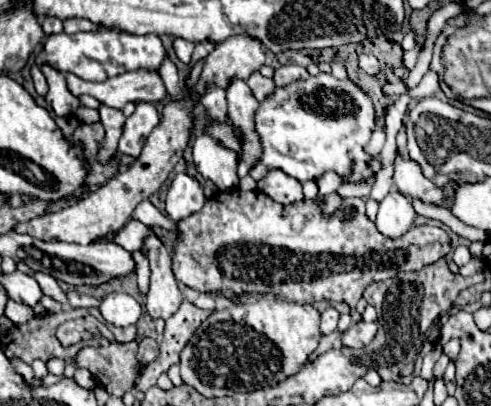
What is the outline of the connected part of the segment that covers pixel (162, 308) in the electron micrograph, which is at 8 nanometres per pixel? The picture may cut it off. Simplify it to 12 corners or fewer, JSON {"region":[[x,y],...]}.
{"region":[[155,232],[143,240],[151,264],[147,312],[167,320],[183,302],[171,254]]}

